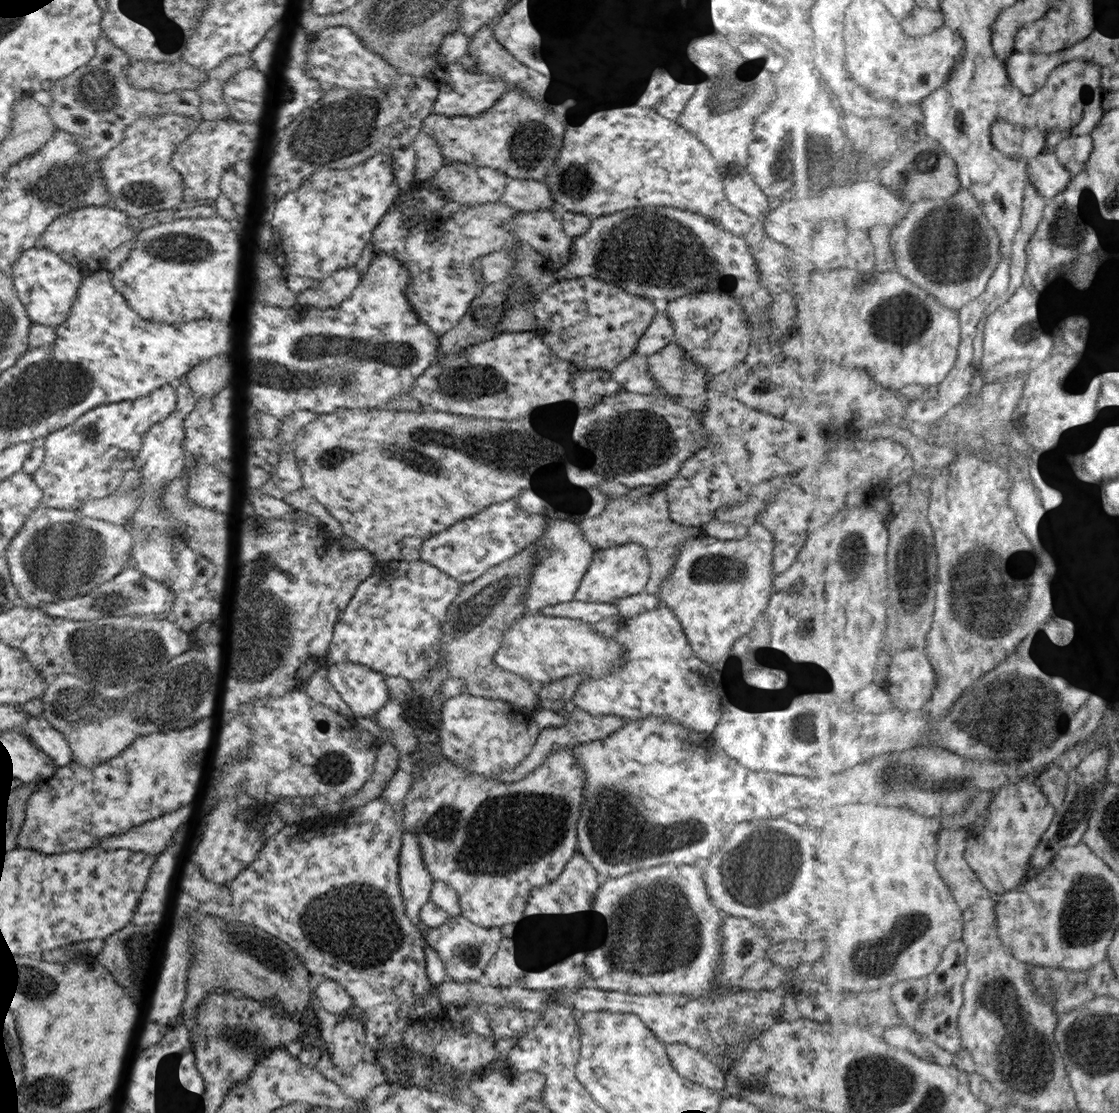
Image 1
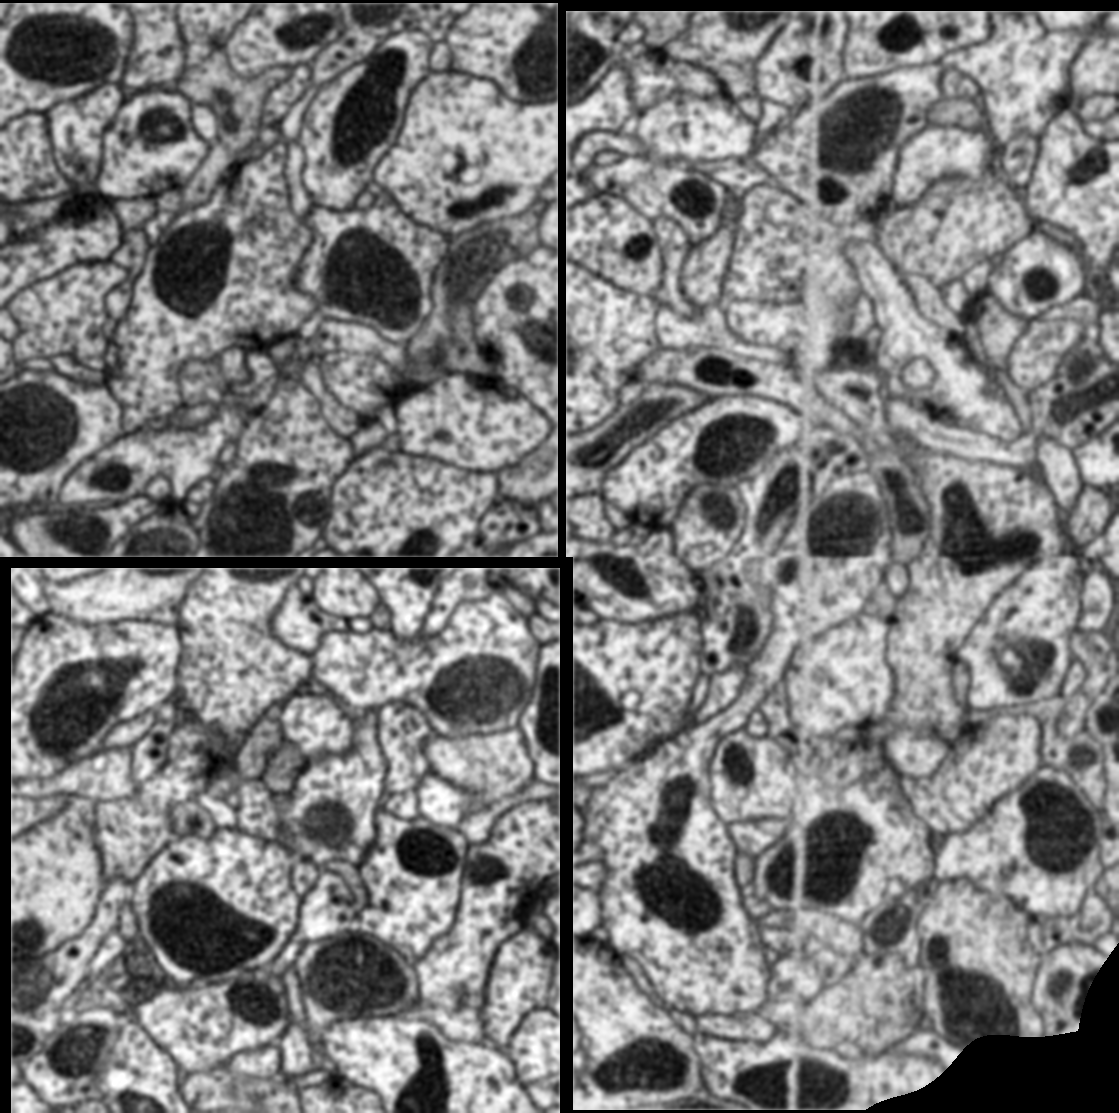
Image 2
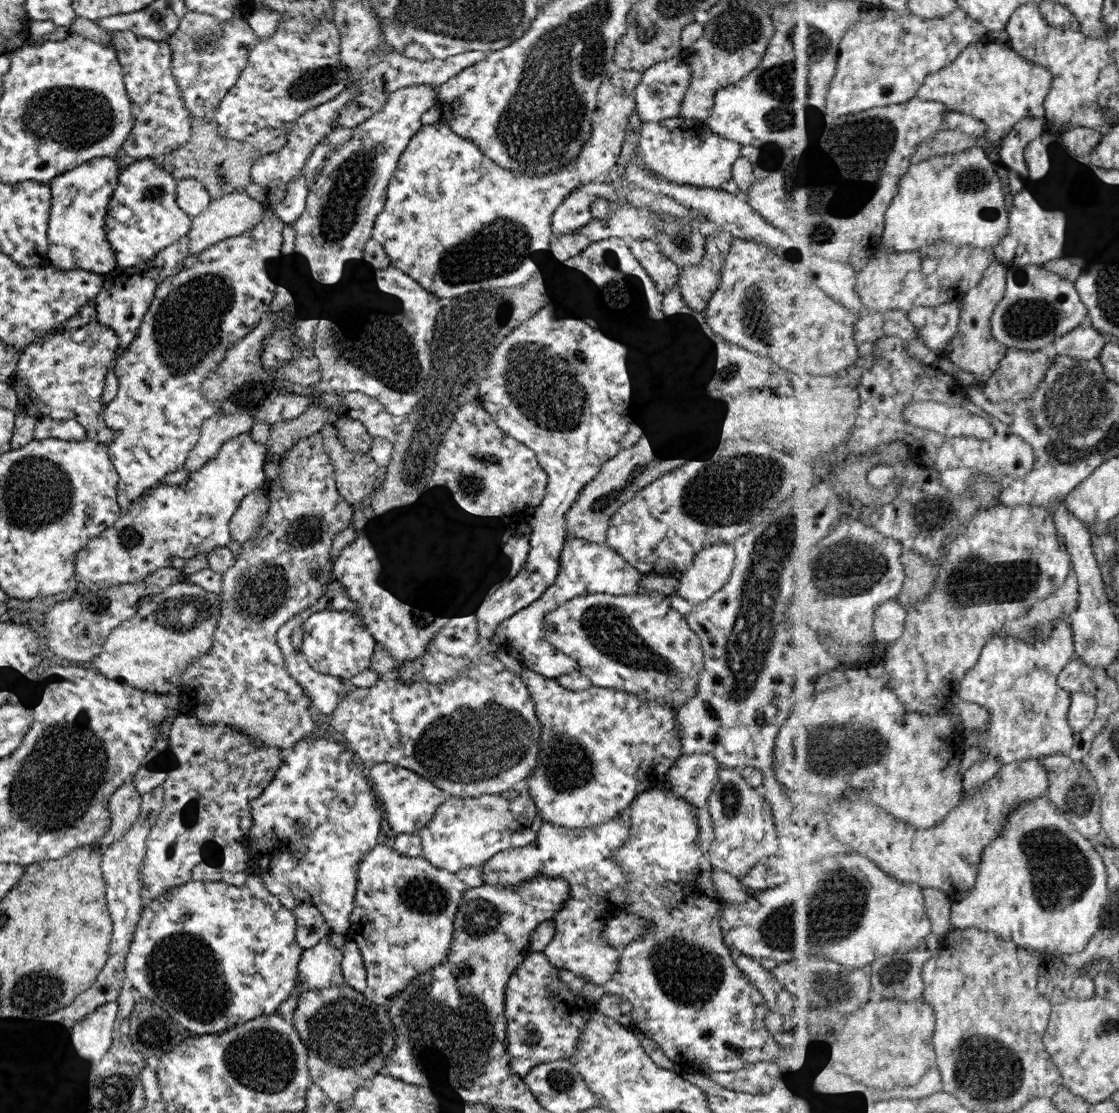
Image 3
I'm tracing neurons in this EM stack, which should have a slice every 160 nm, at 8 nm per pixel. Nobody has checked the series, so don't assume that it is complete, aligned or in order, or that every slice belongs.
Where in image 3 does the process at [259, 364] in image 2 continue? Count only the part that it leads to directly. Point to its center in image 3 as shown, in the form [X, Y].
[168, 521]

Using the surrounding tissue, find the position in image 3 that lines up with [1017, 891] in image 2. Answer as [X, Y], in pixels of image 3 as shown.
[1019, 939]

